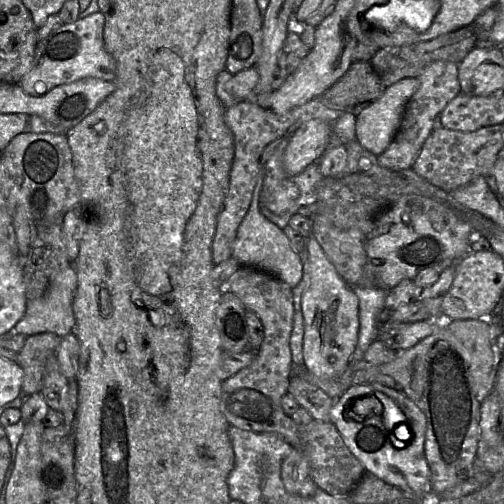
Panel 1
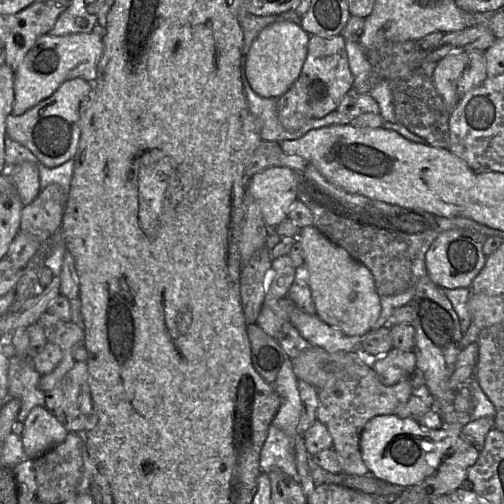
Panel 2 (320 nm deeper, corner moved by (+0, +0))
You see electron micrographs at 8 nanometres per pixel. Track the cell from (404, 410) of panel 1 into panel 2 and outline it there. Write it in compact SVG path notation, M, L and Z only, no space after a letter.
M468 382L456 390L453 407L458 421L443 425L440 429L429 429L413 419L400 418L397 415L380 415L367 422L360 435L360 449L370 474L378 480L401 486L422 483L436 470L470 420L472 402Z

